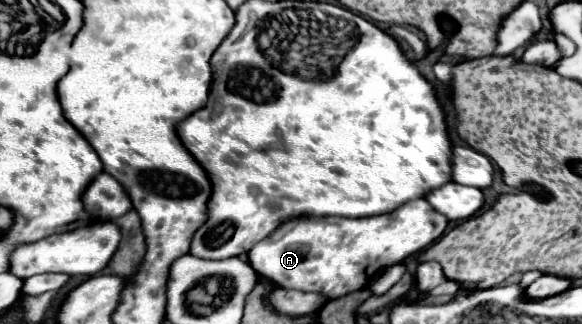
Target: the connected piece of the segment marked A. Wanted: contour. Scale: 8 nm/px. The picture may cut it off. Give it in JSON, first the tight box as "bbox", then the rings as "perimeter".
{"bbox":[248,200,448,300],"perimeter":[[[426,200],[406,202],[398,210],[368,218],[300,216],[280,224],[270,236],[248,252],[250,266],[282,288],[322,292],[336,300],[364,288],[384,266],[394,266],[428,248],[444,230],[448,220]]]}

